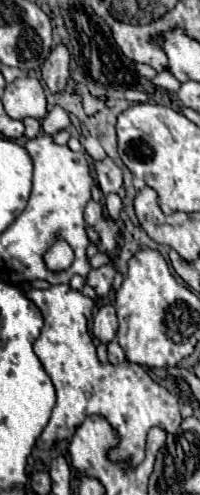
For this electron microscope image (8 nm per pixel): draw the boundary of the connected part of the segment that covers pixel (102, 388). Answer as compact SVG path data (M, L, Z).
M49 286L47 290L31 288L25 296L33 300L45 318L41 336L35 340L35 354L57 390L57 404L51 420L37 440L39 448L49 450L55 442L71 438L73 430L91 414L105 416L113 428L121 432L121 448L113 452L113 460L117 460L117 456L133 456L133 460L141 460L145 436L151 426L165 428L167 432L175 432L179 428L183 420L179 412L179 398L153 382L139 364L129 364L127 360L118 365L99 362L87 330L93 310L91 298L77 290L69 290L69 286Z

